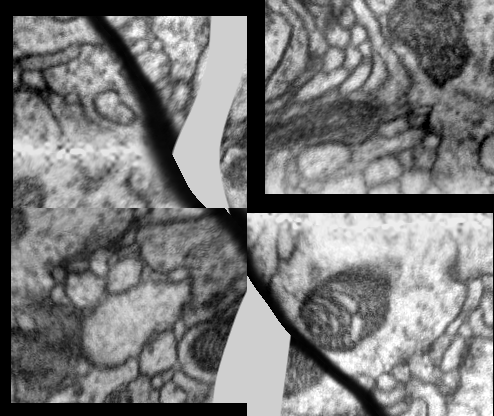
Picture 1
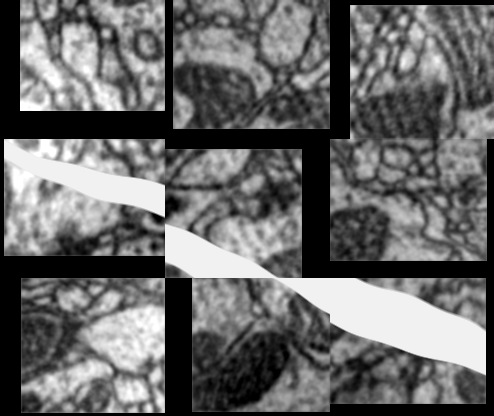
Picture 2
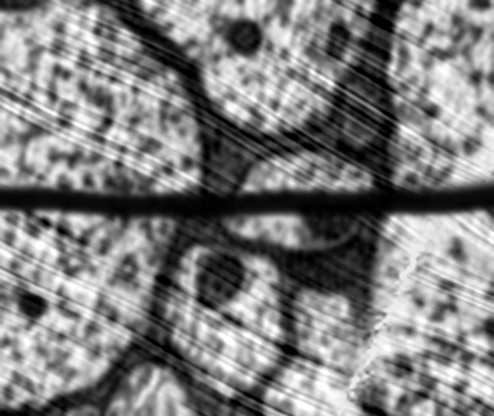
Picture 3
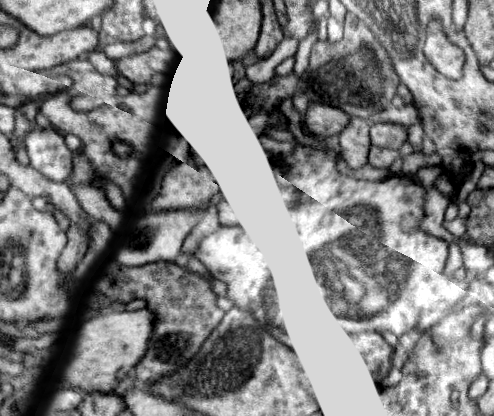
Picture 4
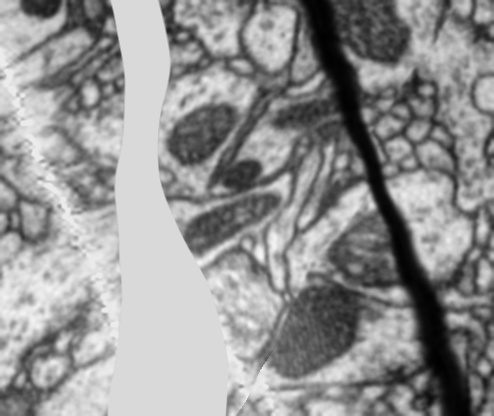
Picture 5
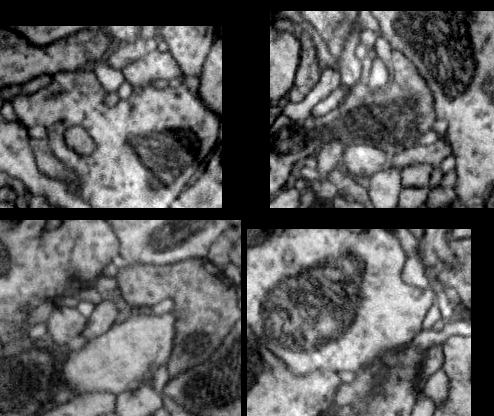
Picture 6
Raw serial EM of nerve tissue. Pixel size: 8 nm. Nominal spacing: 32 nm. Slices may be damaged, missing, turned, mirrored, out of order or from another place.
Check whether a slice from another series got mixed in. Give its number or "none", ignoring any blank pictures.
3

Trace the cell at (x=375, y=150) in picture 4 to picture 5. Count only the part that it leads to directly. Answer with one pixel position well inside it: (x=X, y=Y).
(x=398, y=148)

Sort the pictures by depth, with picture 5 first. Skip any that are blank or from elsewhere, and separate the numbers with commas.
5, 1, 6, 2, 4

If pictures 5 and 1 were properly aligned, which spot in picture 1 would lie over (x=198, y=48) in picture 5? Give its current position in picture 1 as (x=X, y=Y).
(x=164, y=63)

